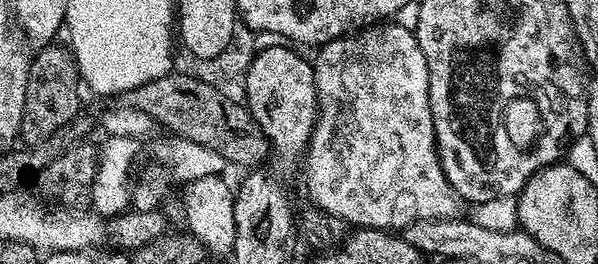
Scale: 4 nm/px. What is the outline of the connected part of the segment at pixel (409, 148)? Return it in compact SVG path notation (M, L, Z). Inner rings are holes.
M378 24L376 26L368 26L365 30L359 30L356 34L347 34L343 38L336 38L330 42L326 42L324 46L316 51L317 58L312 59L313 75L315 76L315 84L317 85L317 108L320 111L317 123L313 126L313 134L309 138L309 145L307 147L307 157L305 162L305 186L309 189L309 198L316 209L321 210L324 214L331 216L339 216L345 222L348 222L350 227L353 228L368 228L370 230L387 230L390 232L404 231L405 227L415 224L419 220L431 220L432 218L455 218L462 213L461 206L463 207L463 199L455 192L455 188L451 188L451 184L447 180L447 176L441 167L441 157L437 154L437 136L433 131L433 113L429 107L429 65L423 56L423 52L417 43L416 33L412 29L409 30L405 26L389 26L393 24Z

